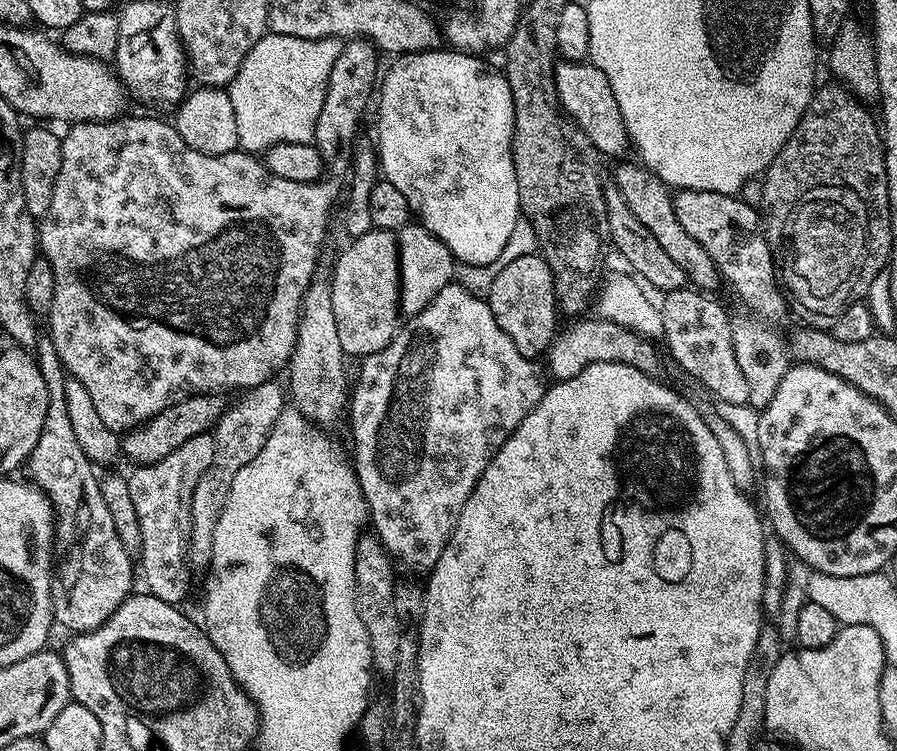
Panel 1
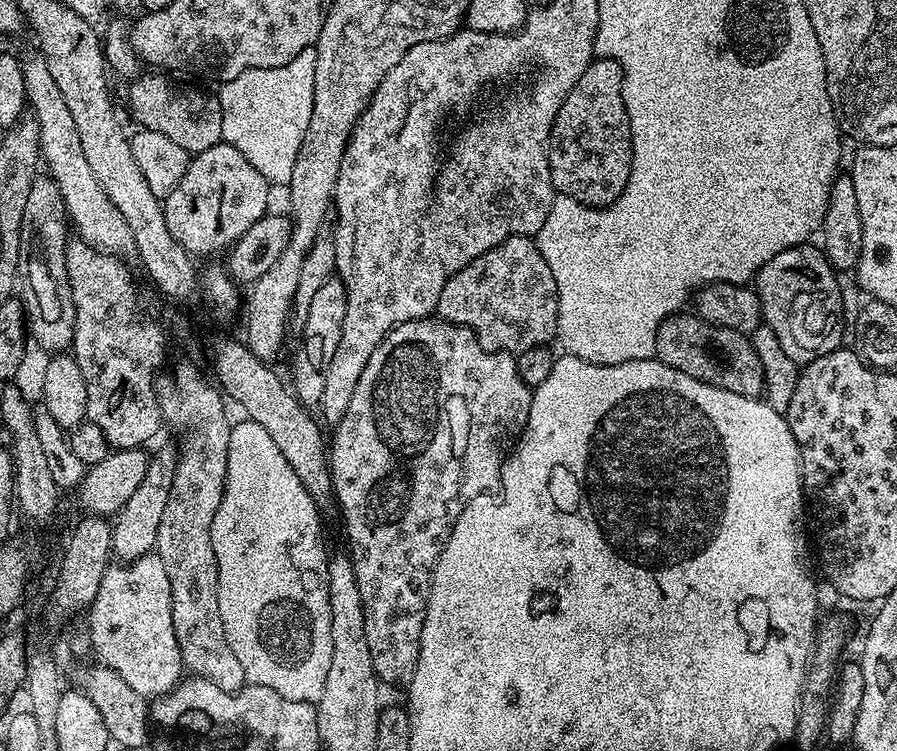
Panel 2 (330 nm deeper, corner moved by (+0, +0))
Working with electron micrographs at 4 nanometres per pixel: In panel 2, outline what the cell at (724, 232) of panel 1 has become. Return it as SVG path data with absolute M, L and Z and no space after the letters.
M805 242L782 250L770 258L756 271L754 277L754 291L760 300L760 314L763 323L774 334L778 334L778 342L782 342L782 350L798 366L809 364L814 358L832 352L841 347L844 336L844 296L840 293L838 273L832 267L828 257L824 255L815 243Z

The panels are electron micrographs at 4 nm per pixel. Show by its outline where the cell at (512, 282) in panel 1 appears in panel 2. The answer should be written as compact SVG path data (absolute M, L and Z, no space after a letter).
M673 314L660 323L656 332L655 359L674 370L682 370L682 374L690 374L690 378L698 378L698 382L730 390L739 396L759 397L764 391L764 371L754 354L751 339L732 328L708 324L695 314L684 315Z

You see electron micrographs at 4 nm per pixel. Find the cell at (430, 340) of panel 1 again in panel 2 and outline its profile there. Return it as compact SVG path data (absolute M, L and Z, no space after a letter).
M439 318L411 320L399 324L389 332L384 340L370 354L370 362L366 362L366 370L358 378L358 386L354 386L354 394L350 398L350 406L346 406L346 414L335 425L332 438L330 436L330 467L332 470L332 491L335 503L340 503L340 512L344 515L344 532L348 535L347 551L352 557L354 578L358 582L358 594L362 594L364 621L366 622L366 646L370 646L370 658L376 671L376 679L381 685L400 684L406 686L412 681L412 675L418 662L418 650L424 625L424 611L428 605L428 586L432 582L432 572L436 569L436 560L444 544L452 532L454 522L462 514L462 510L476 496L483 496L497 487L500 471L508 459L510 449L520 439L524 431L533 389L518 374L516 356L511 352L494 352L484 348L480 339L468 328L458 324L449 324Z

